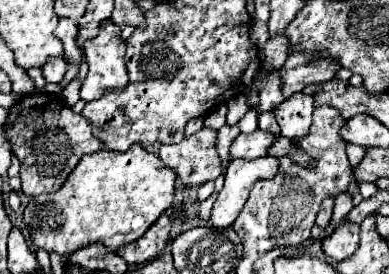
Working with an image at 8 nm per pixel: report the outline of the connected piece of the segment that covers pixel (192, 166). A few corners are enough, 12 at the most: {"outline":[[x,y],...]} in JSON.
{"outline":[[215,130],[159,146],[161,162],[185,186],[221,174]]}

